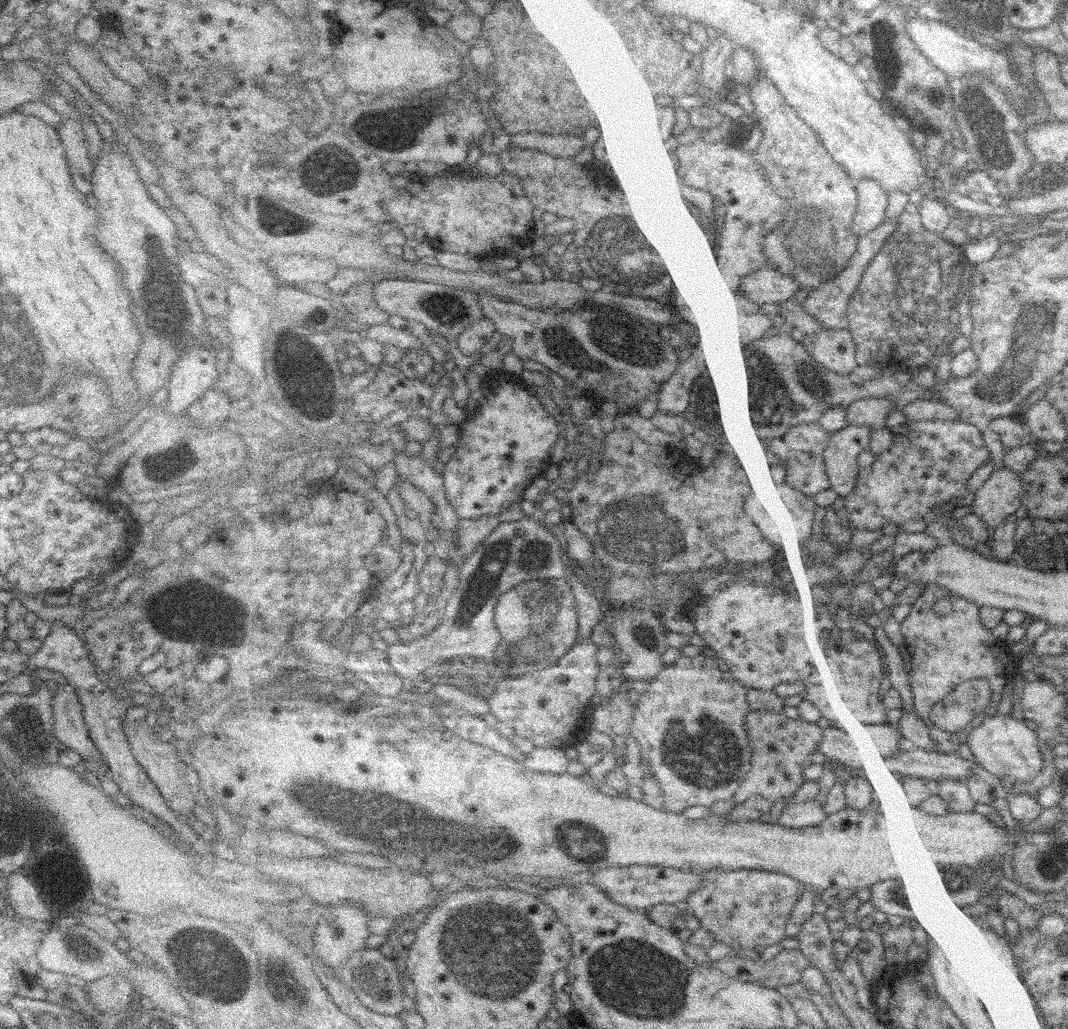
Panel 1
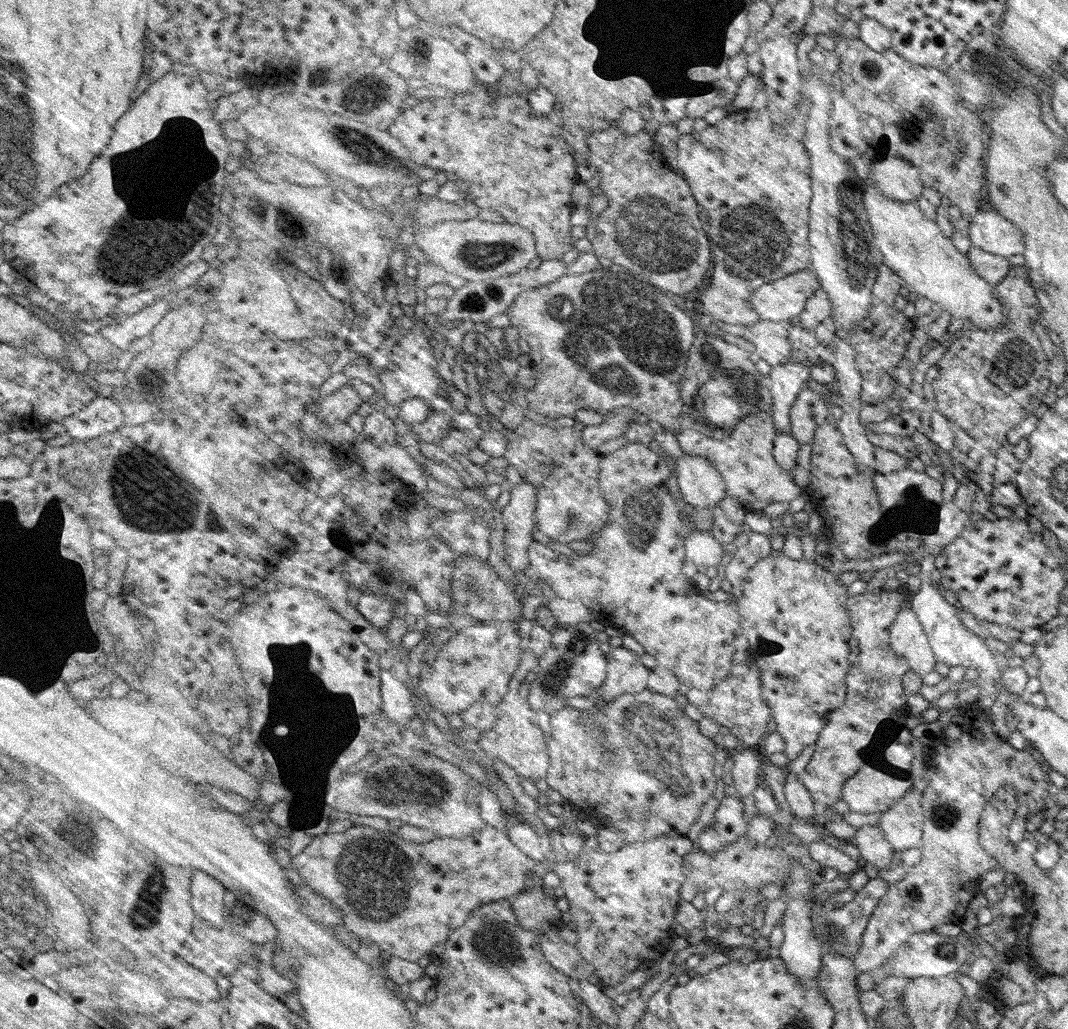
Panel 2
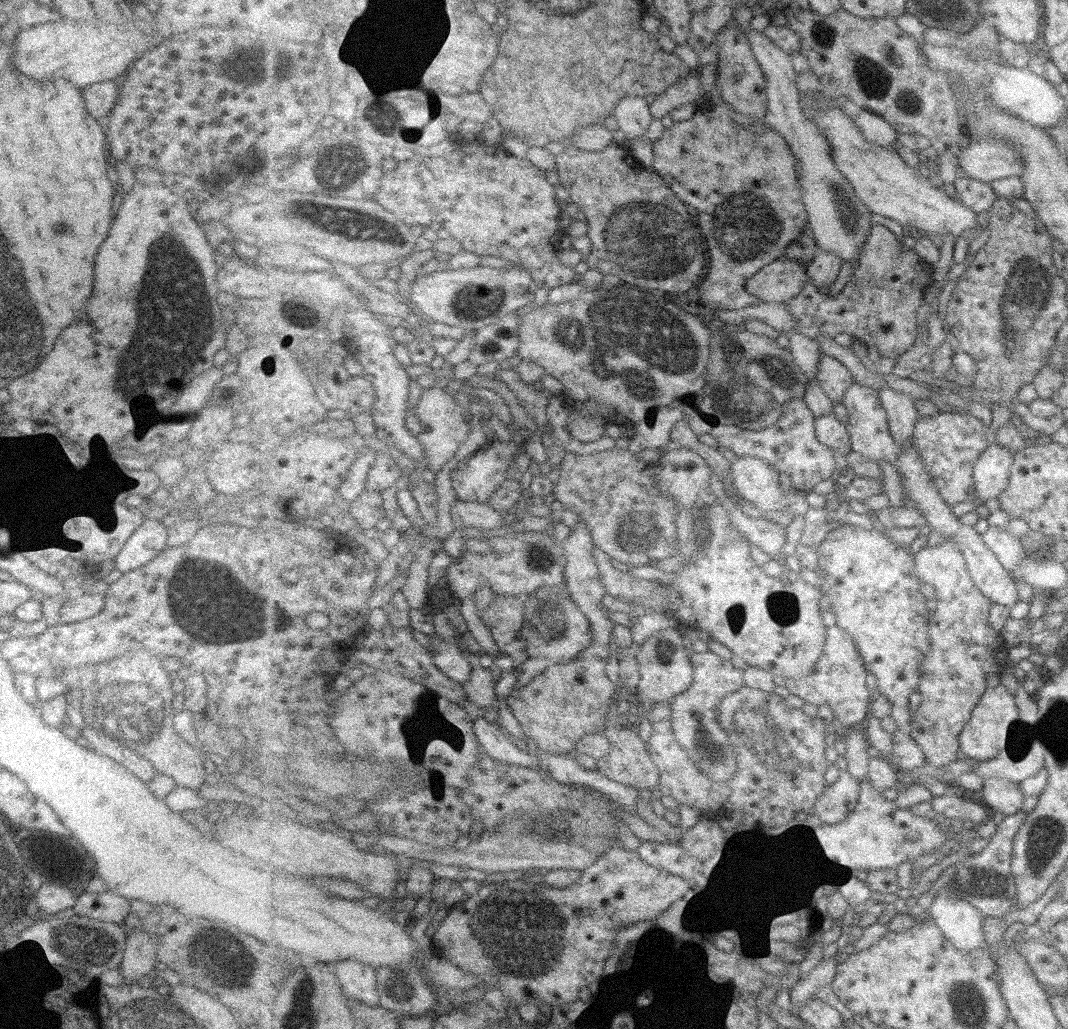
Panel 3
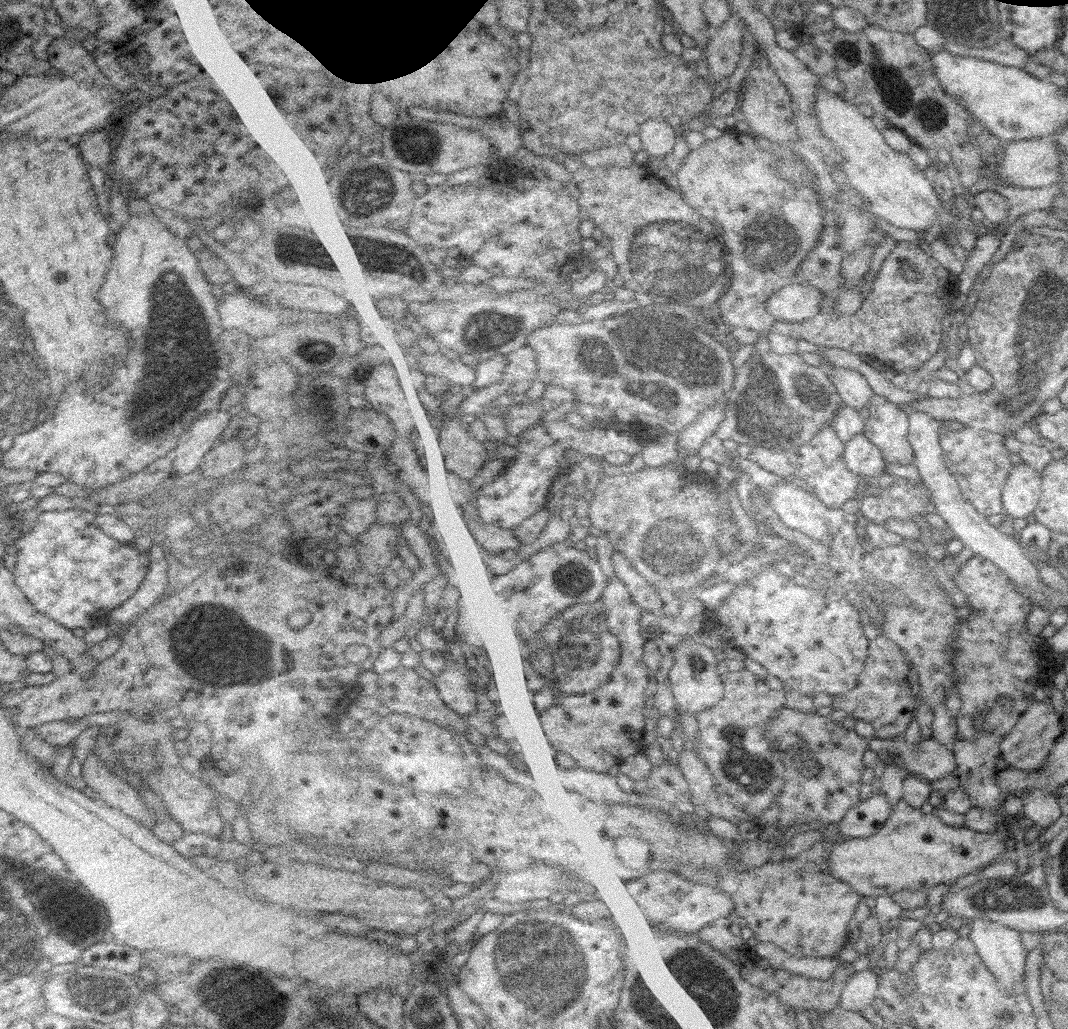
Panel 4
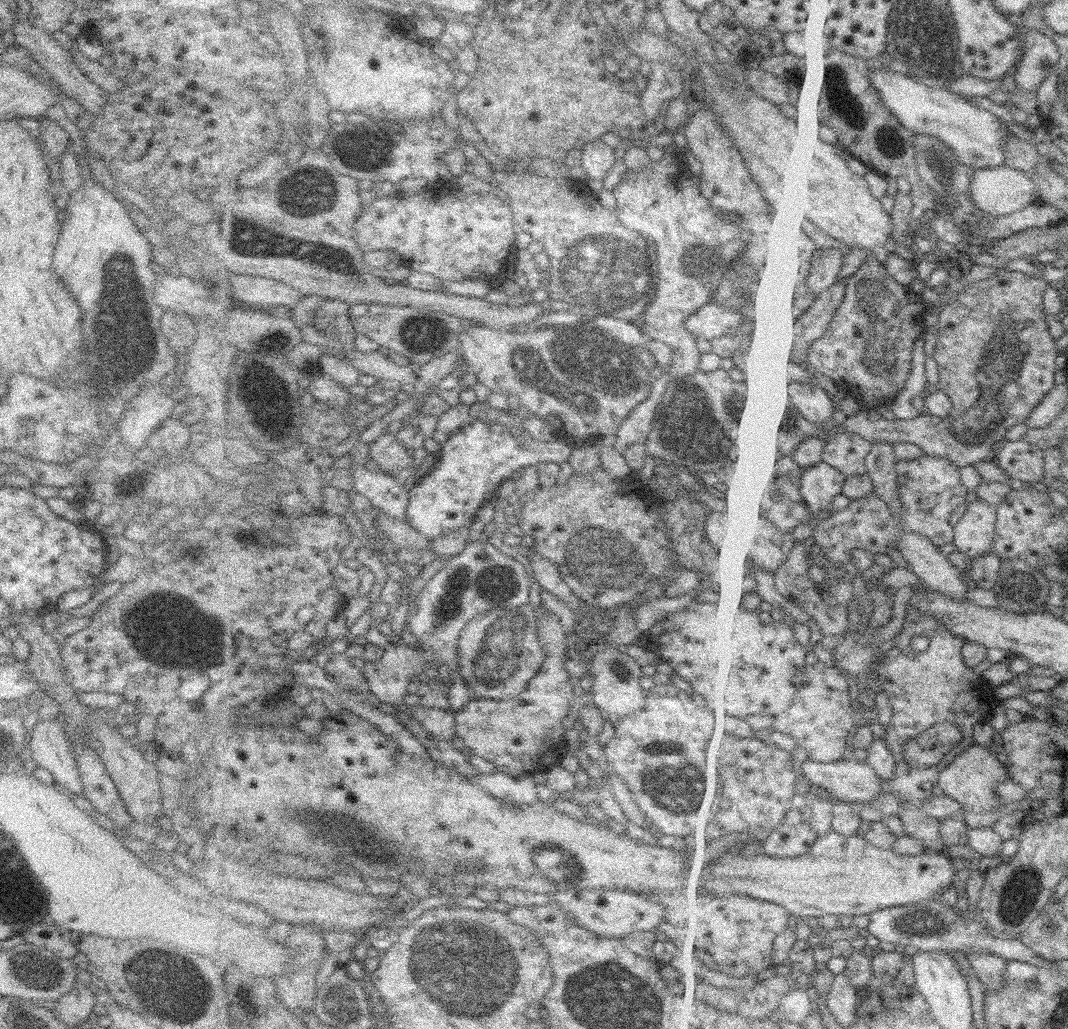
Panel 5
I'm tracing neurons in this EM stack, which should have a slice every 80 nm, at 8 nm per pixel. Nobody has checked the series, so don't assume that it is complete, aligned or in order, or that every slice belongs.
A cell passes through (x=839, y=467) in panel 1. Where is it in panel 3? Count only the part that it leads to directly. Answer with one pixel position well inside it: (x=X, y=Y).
(x=830, y=431)

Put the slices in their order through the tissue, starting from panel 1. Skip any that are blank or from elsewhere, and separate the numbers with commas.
1, 5, 4, 3, 2

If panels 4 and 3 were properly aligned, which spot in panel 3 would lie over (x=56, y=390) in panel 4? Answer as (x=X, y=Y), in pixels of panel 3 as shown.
(x=53, y=343)

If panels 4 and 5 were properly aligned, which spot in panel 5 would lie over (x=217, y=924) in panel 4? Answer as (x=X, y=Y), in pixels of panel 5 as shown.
(x=149, y=908)

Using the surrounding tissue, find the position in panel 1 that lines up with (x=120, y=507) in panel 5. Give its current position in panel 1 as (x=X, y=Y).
(x=151, y=486)

